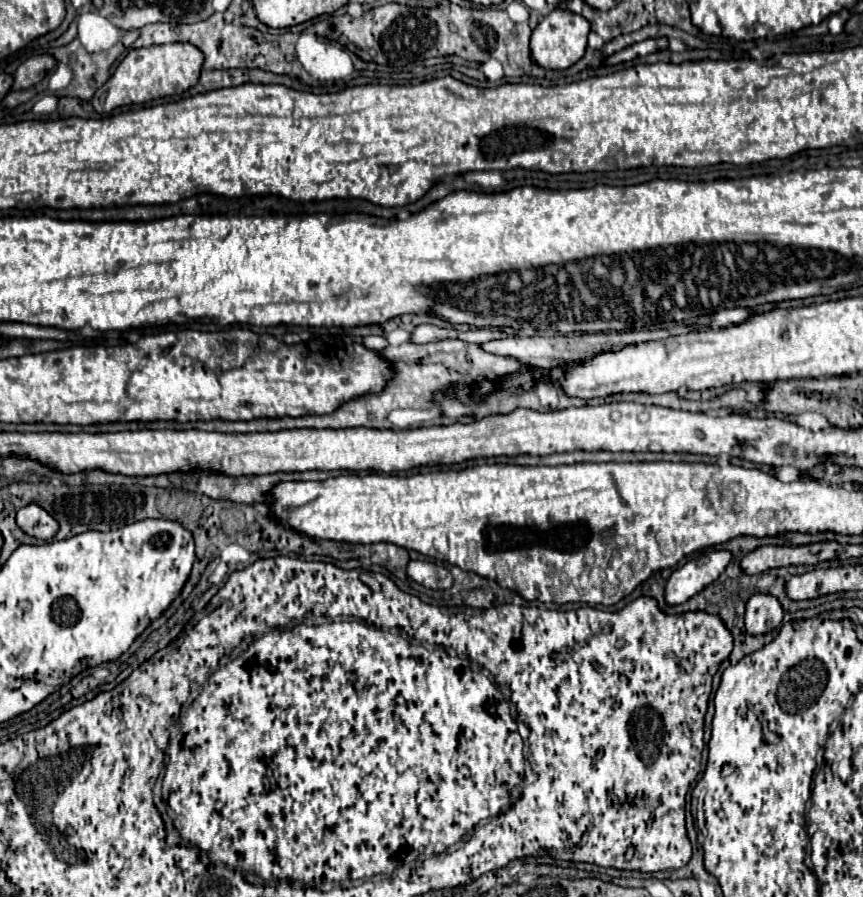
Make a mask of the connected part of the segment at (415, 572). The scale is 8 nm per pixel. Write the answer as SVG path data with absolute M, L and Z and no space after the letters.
M410 561L408 575L428 589L448 589L454 583L452 575L444 567L430 561Z

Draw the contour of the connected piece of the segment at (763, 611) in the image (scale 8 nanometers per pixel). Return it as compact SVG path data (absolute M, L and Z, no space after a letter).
M756 593L746 603L746 631L750 635L766 635L782 623L784 611L772 595Z

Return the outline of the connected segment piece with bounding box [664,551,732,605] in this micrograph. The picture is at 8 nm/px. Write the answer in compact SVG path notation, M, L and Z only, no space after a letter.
M712 551L686 561L682 567L674 569L666 581L664 599L668 605L686 603L694 593L700 593L706 585L714 583L720 573L730 563L732 555L728 551Z

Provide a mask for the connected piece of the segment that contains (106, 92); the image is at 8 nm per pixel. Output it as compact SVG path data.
M168 43L152 45L142 49L130 49L122 63L116 67L114 75L100 87L92 99L92 107L98 113L110 113L116 107L130 103L146 103L160 97L176 95L188 91L200 77L204 53L190 43Z

